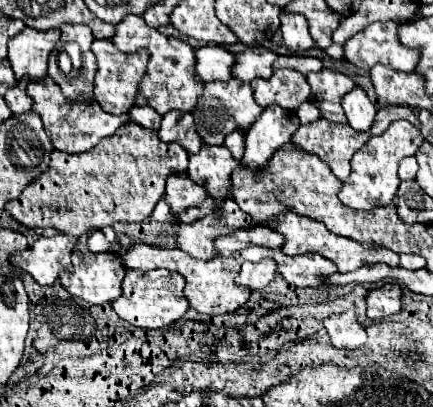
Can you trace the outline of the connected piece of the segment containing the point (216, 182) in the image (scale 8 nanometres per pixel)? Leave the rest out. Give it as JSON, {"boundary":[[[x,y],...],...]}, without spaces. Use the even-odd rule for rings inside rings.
{"boundary":[[[203,144],[197,154],[189,154],[187,176],[203,186],[213,198],[219,198],[215,210],[221,206],[223,198],[229,196],[231,188],[231,172],[237,168],[237,160],[233,160],[225,146],[209,146]]]}

